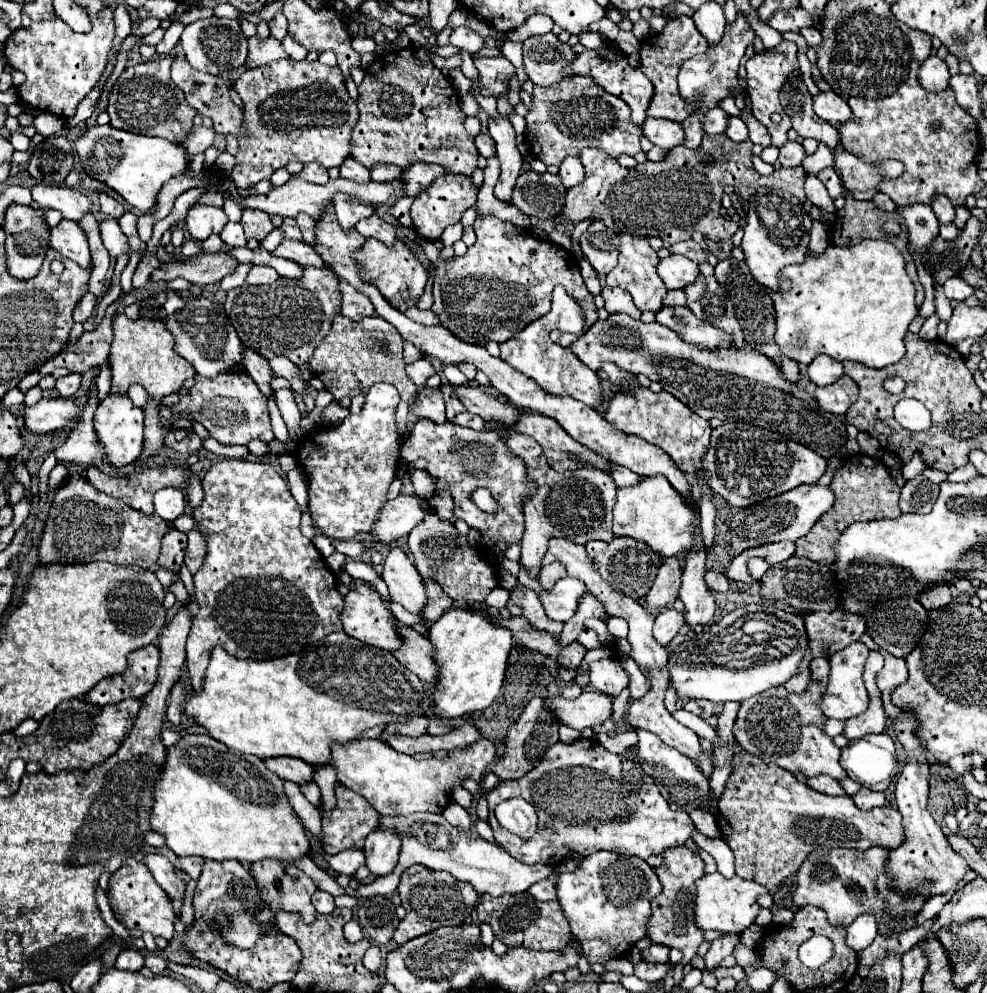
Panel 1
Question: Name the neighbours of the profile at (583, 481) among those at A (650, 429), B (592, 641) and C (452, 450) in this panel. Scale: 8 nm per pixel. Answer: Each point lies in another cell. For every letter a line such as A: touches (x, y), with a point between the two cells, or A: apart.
A: apart
B: apart
C: touches (525, 476)

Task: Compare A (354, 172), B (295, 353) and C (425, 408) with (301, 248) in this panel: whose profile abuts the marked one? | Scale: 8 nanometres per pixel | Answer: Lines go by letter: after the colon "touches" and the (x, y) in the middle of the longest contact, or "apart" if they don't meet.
A: apart
B: touches (313, 267)
C: apart

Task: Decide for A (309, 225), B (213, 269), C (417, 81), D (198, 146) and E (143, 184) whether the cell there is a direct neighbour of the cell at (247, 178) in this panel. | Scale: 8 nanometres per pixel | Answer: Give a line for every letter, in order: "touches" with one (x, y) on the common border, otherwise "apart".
A: apart
B: apart
C: touches (352, 128)
D: apart
E: apart

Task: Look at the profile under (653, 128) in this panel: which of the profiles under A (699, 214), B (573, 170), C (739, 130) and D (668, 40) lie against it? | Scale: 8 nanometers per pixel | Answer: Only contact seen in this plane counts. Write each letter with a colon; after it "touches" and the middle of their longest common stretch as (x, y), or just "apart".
A: touches (675, 147)
B: apart
C: apart
D: touches (665, 118)

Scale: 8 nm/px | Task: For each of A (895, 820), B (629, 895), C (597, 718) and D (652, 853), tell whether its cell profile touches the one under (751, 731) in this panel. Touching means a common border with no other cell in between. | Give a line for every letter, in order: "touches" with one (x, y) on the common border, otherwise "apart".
A: touches (770, 762)
B: apart
C: apart
D: apart

